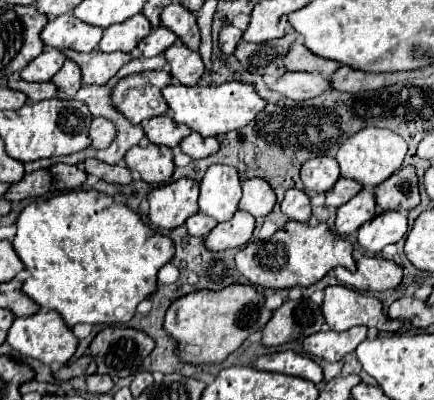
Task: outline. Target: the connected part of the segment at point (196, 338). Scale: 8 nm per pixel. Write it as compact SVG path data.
M233 284L223 290L197 290L195 294L187 294L183 298L177 298L165 314L163 328L177 342L175 354L179 360L183 360L187 364L205 366L205 364L221 364L231 352L235 352L245 342L245 338L251 332L261 330L269 322L269 318L271 318L271 312L263 306L263 296L259 296L259 292L253 286Z

